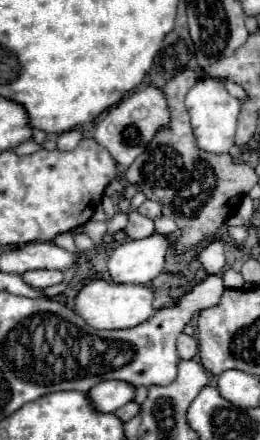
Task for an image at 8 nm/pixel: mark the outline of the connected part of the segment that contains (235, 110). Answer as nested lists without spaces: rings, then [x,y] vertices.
[[[214,77],[198,79],[198,83],[188,91],[184,105],[190,113],[198,147],[208,153],[228,153],[228,149],[234,145],[234,131],[236,131],[236,119],[240,113],[240,101],[224,89],[224,83]]]

